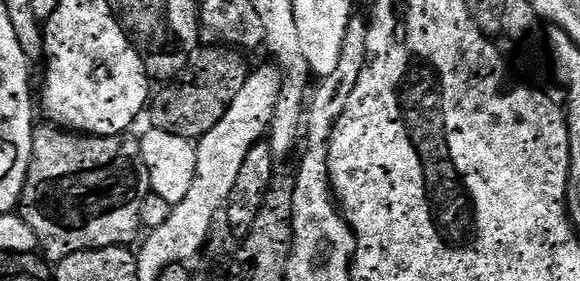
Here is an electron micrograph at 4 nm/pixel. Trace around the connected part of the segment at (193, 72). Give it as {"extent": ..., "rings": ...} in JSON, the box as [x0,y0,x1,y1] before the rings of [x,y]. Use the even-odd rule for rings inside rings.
{"extent":[150,46,250,142],"rings":[[[201,46],[192,53],[192,57],[188,60],[188,64],[176,76],[175,80],[169,80],[163,85],[164,88],[160,93],[153,95],[150,100],[150,113],[152,112],[152,128],[162,130],[166,134],[178,134],[182,138],[196,142],[201,136],[206,135],[210,130],[214,130],[214,126],[218,126],[218,122],[222,122],[222,114],[226,114],[226,110],[230,106],[230,102],[234,102],[238,90],[242,90],[242,86],[246,86],[246,78],[250,71],[249,65],[244,65],[244,60],[239,51],[231,46],[216,46],[220,48],[208,48]]]}

